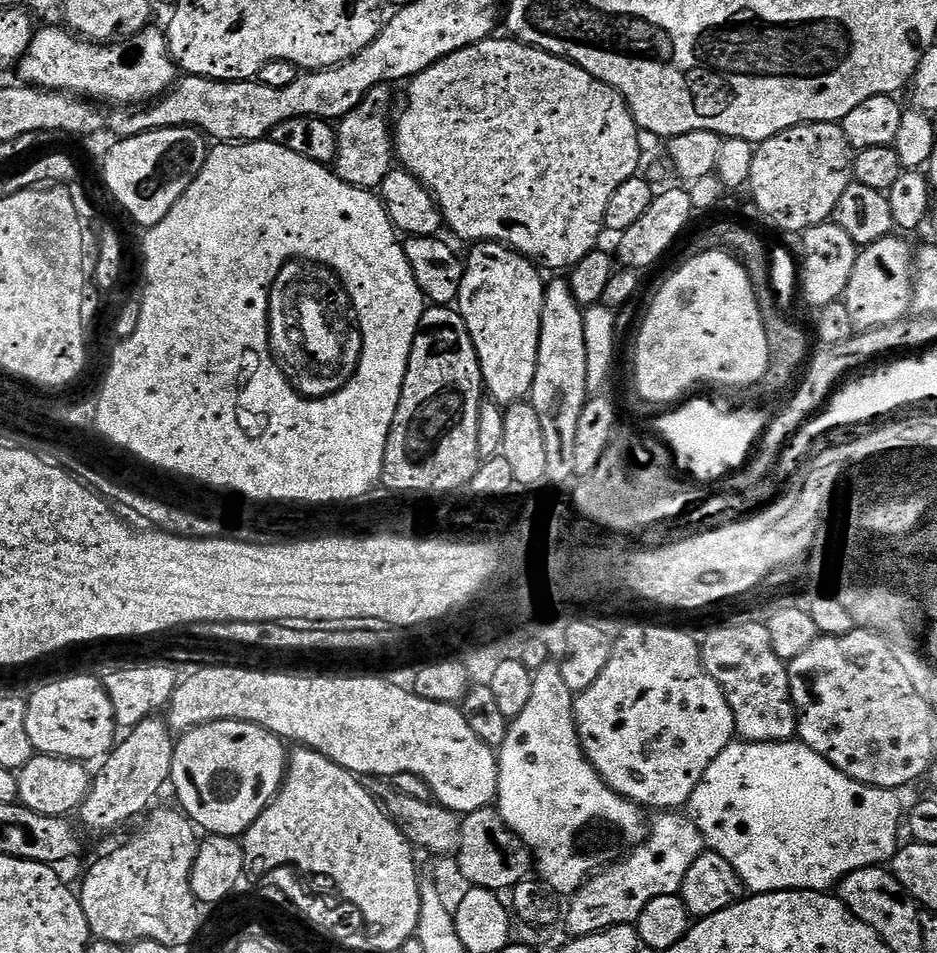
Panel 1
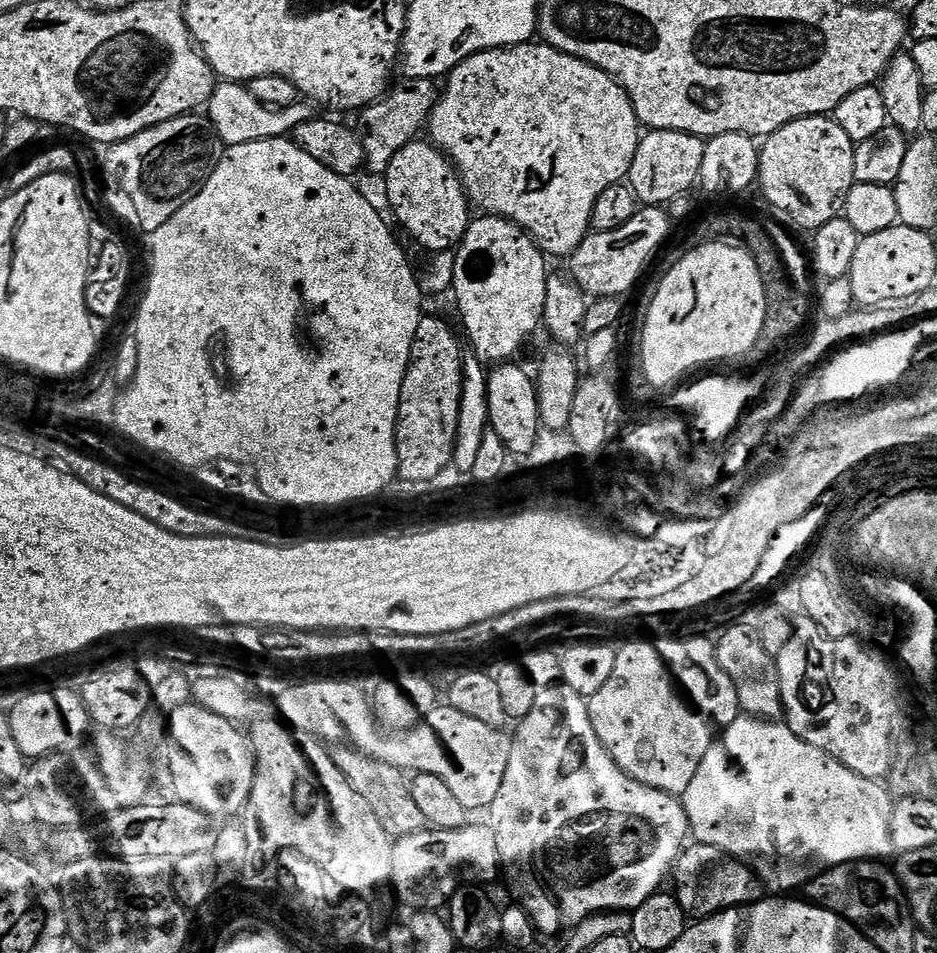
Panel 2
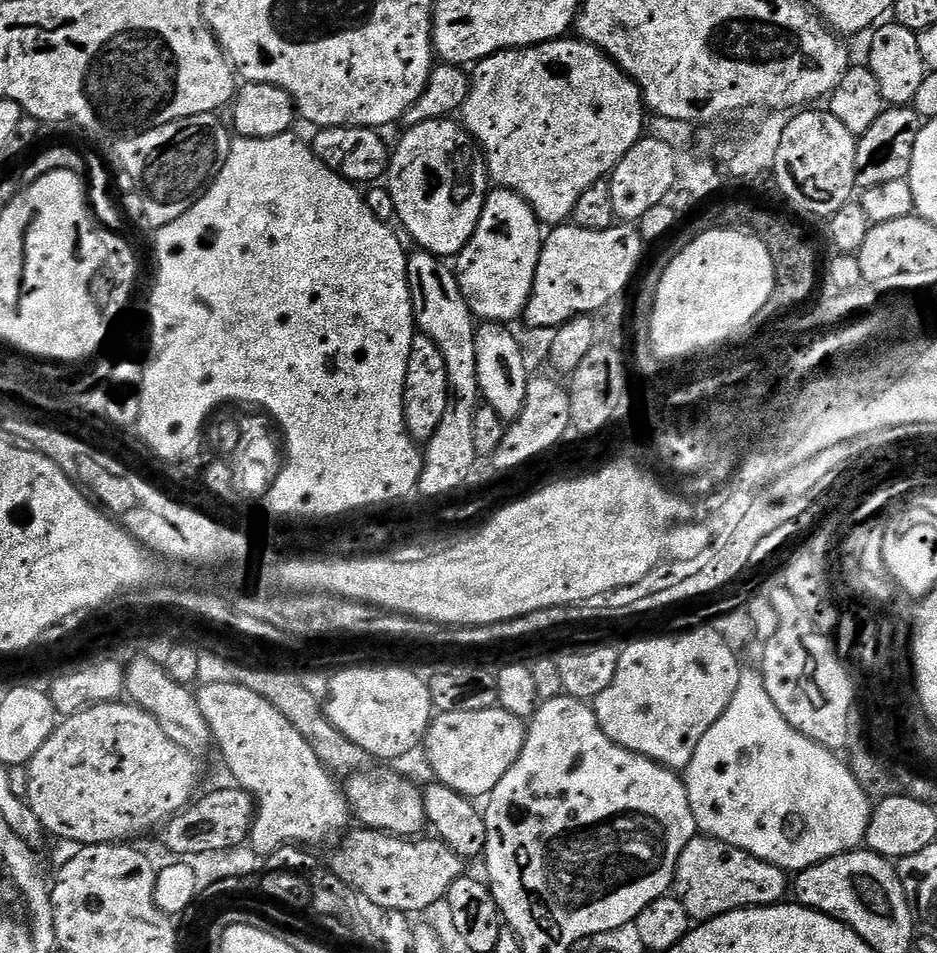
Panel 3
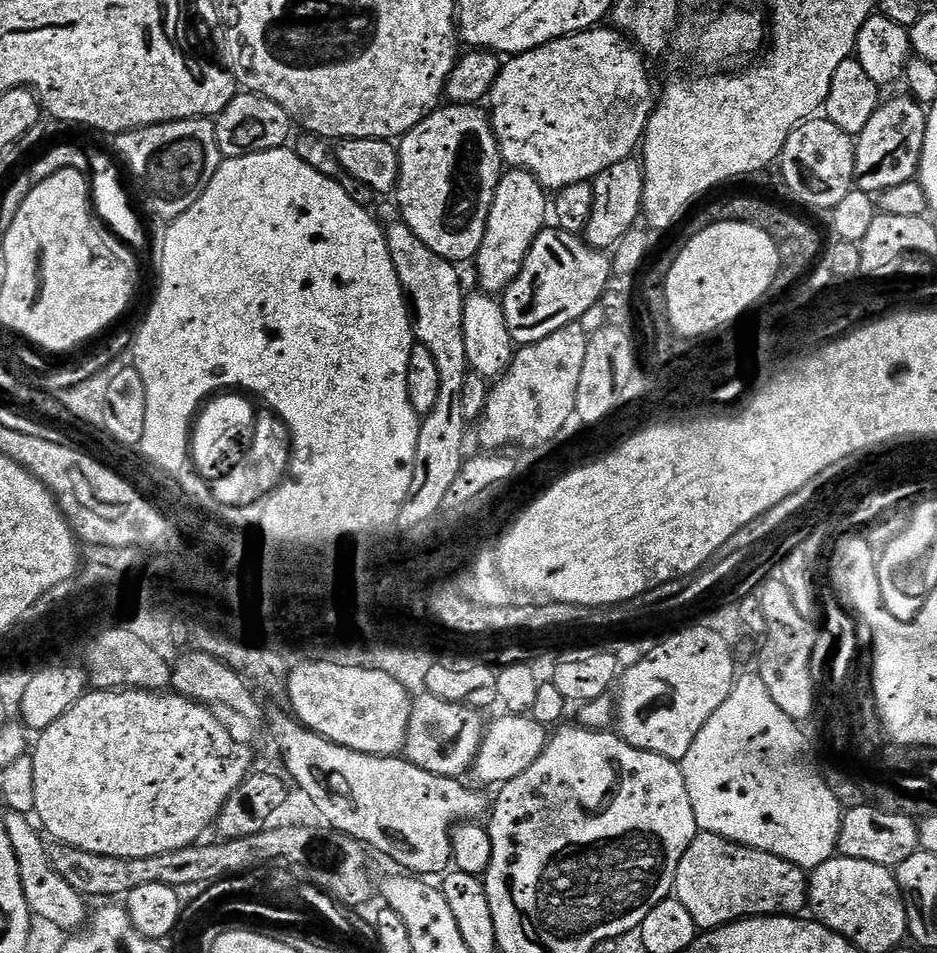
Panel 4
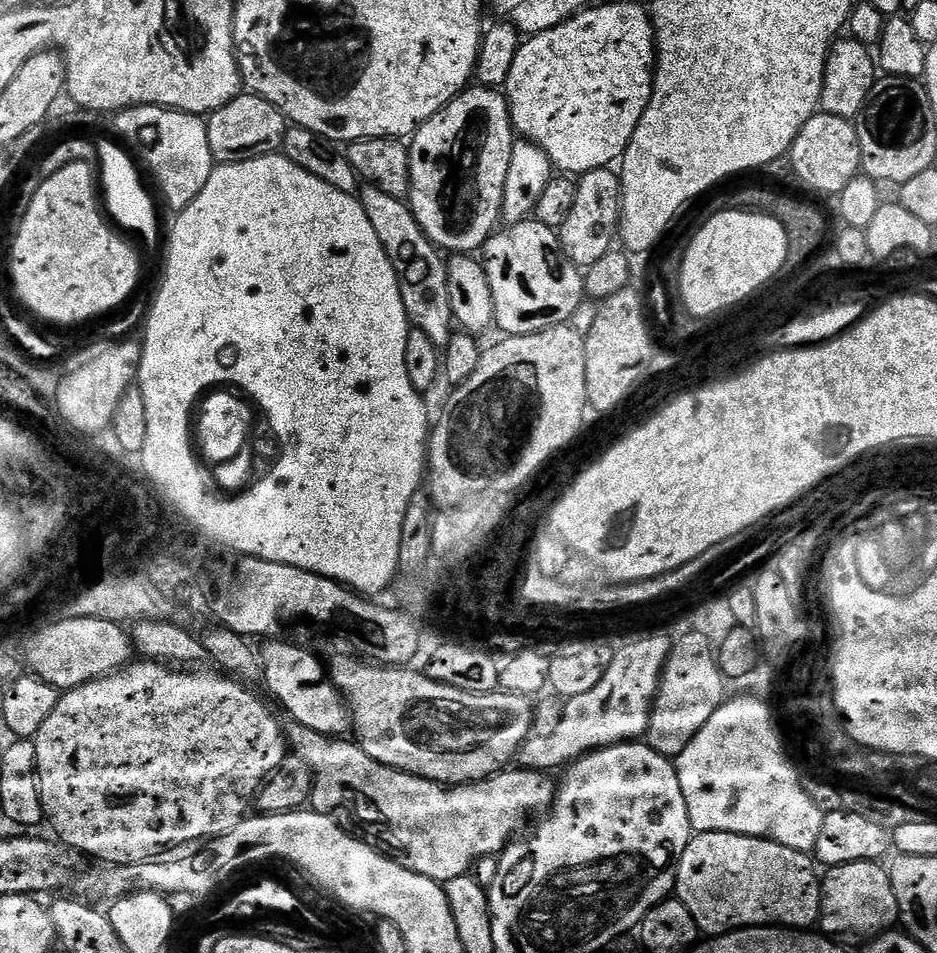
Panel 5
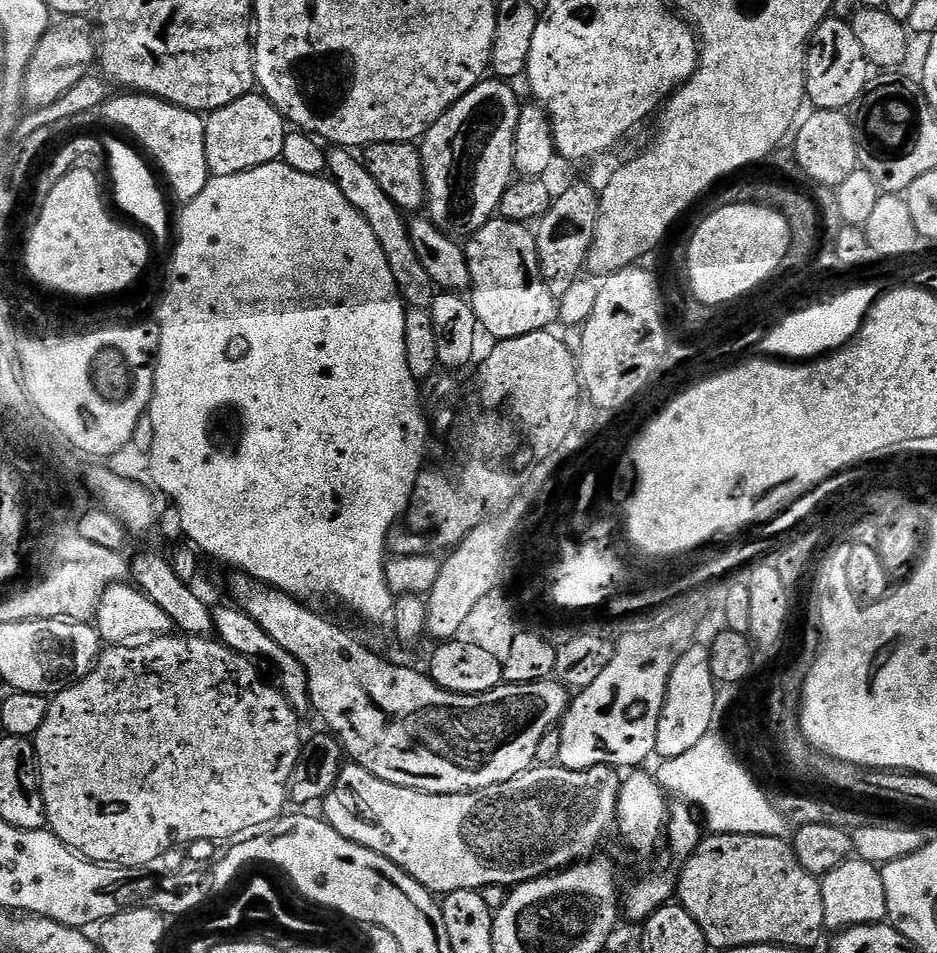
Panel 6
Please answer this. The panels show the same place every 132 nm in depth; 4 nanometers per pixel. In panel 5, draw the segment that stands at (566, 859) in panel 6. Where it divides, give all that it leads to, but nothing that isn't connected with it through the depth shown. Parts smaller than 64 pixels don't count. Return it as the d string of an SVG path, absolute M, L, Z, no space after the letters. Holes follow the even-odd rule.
M295 722L289 725L286 728L287 743L295 756L302 758L312 771L312 811L328 815L342 830L437 882L467 876L482 858L499 857L521 835L520 827L527 822L528 816L551 808L556 798L557 785L554 780L552 784L551 775L543 772L505 770L475 784L441 786L435 780L423 780L421 776L411 776L408 772L382 766L382 762L374 762L374 758L351 739L323 736L321 732Z

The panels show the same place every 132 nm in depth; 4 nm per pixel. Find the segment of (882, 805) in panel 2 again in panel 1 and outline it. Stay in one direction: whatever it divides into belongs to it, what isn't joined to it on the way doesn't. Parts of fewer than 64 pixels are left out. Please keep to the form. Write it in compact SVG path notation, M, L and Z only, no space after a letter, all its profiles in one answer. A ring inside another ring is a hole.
M799 739L787 740L786 742L762 742L761 744L750 744L747 742L733 742L706 766L706 774L702 774L702 782L694 786L694 794L688 799L686 805L687 815L691 817L698 830L701 831L705 845L711 851L722 854L730 866L738 874L738 878L744 883L749 893L759 894L761 892L828 892L835 889L846 874L850 874L859 868L871 868L873 866L884 866L891 861L898 851L896 844L896 831L902 828L902 808L900 812L900 800L895 791L890 788L875 788L869 784L858 782L842 770L838 770L822 754L810 750L810 746L800 743Z

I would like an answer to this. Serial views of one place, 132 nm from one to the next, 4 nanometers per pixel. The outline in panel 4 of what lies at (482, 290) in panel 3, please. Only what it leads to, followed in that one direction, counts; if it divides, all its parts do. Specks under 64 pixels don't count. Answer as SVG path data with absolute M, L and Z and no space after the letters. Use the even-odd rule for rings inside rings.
M509 167L498 182L498 190L490 206L490 218L486 222L486 234L474 257L476 276L480 279L479 287L483 291L500 294L510 287L522 270L535 239L545 229L544 219L547 216L549 219L550 196L539 178L525 168Z

